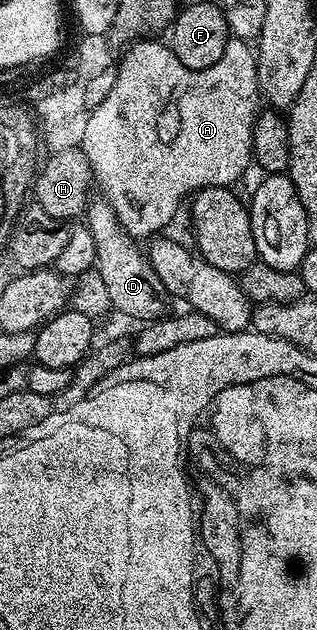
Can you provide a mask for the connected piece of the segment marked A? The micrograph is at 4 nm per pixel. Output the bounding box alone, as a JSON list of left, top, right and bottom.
[82,37,262,241]

